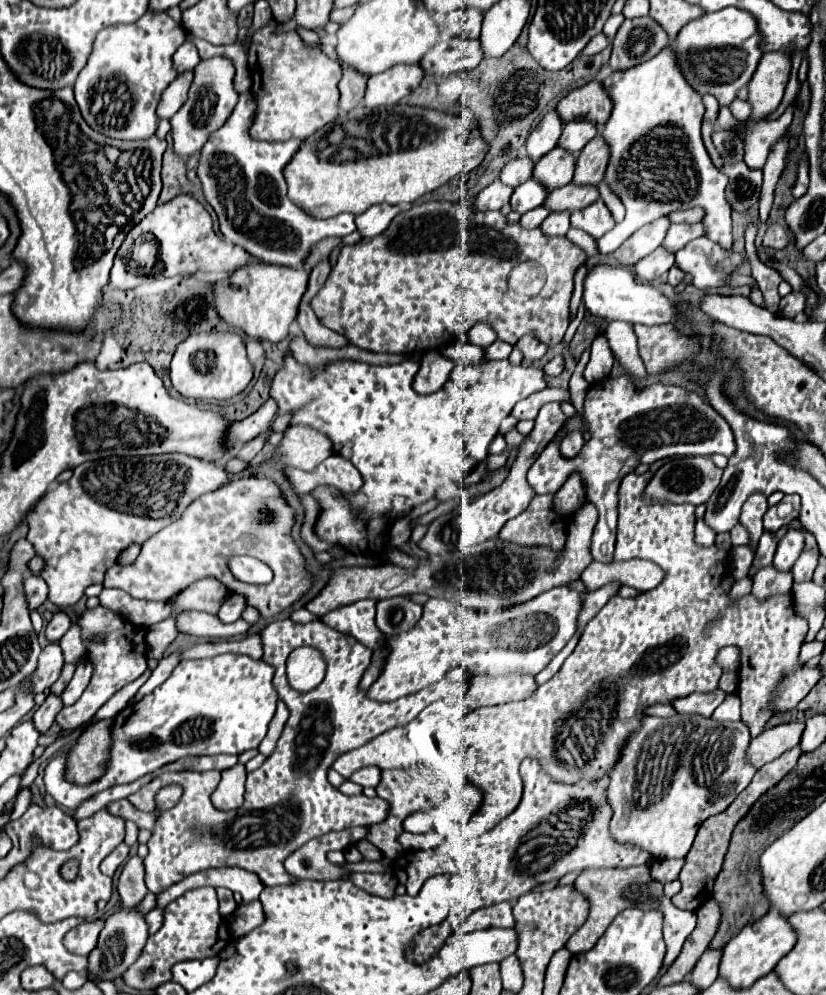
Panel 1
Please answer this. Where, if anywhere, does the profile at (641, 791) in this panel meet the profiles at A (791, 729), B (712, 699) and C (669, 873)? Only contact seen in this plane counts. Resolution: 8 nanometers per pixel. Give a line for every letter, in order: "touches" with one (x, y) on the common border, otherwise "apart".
A: touches (745, 758)
B: touches (694, 713)
C: touches (667, 858)

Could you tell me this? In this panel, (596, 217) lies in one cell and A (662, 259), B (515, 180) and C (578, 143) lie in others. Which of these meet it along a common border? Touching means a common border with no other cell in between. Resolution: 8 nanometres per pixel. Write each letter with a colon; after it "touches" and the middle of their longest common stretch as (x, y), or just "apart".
A: apart
B: apart
C: apart

